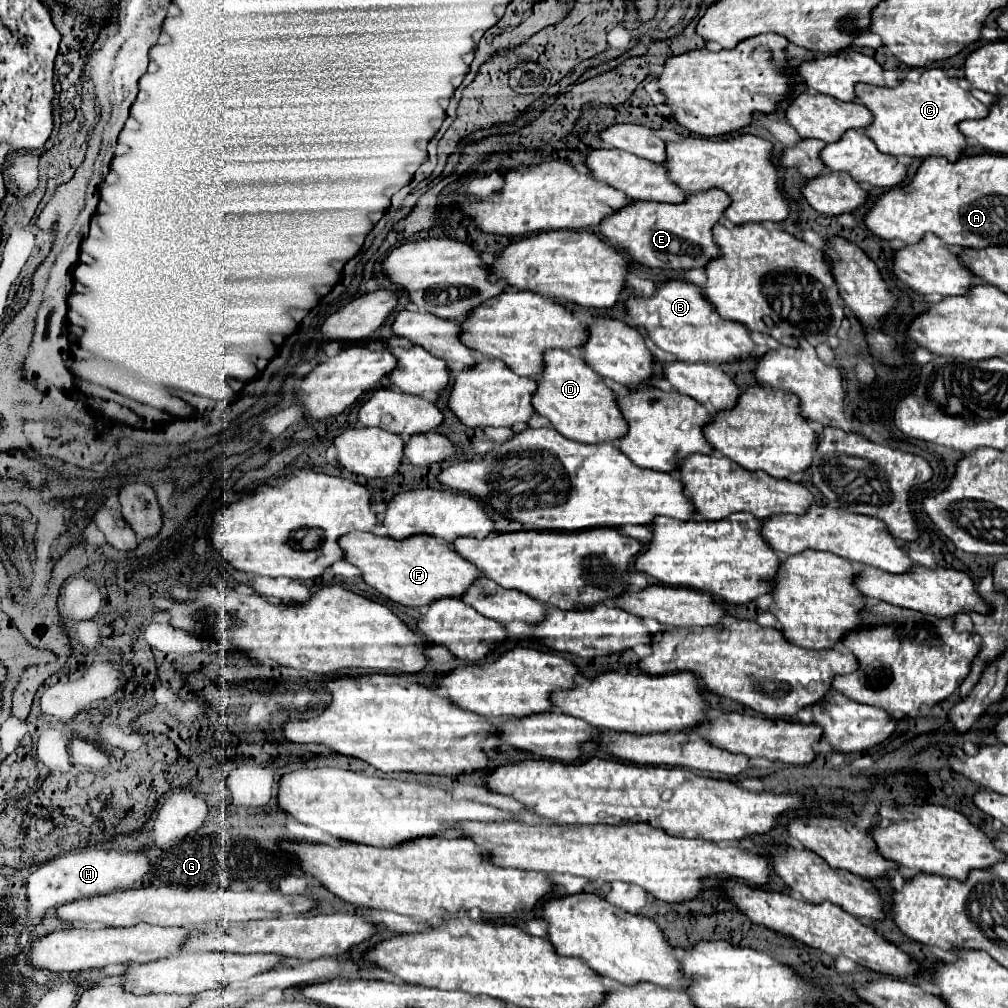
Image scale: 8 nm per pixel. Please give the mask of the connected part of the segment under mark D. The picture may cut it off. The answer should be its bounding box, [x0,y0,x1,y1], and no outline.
[532,349,628,443]

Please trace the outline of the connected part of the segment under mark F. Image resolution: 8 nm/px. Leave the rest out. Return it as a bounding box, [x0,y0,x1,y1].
[340,531,484,607]

